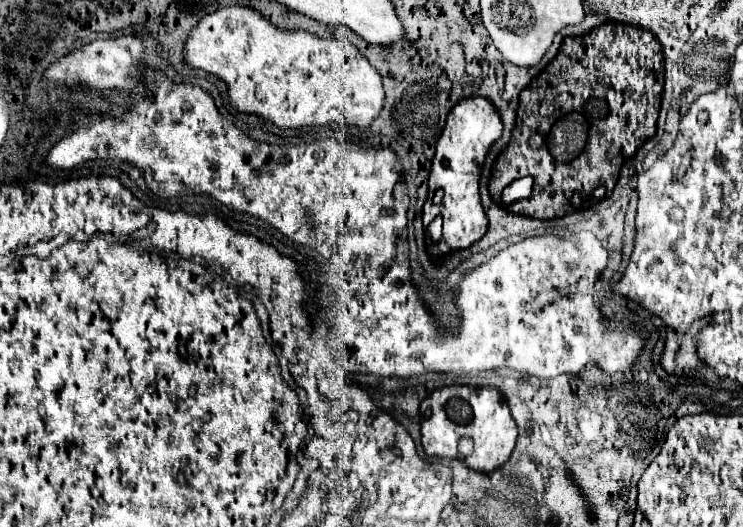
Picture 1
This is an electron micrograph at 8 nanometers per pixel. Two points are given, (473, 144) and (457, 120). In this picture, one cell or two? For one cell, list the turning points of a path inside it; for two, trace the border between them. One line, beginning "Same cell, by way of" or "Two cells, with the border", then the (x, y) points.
Same cell, by way of (465, 133)

